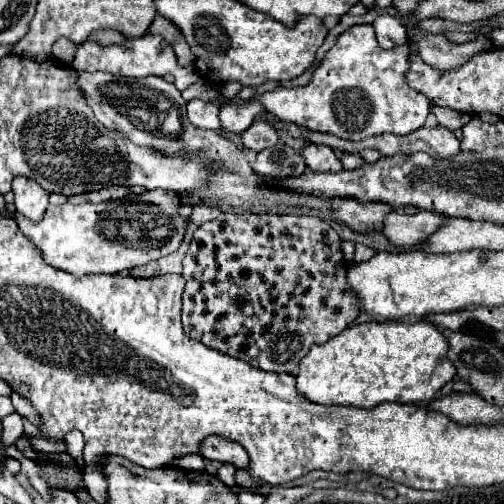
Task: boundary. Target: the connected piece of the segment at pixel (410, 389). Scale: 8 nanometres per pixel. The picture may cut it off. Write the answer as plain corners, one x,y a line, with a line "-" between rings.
418,320
414,324
410,322
366,322
366,324
354,324
350,328
346,328
342,334
330,338
326,344
320,344
320,346
312,346
308,356
304,356
300,360
300,366
298,366
298,376
296,376
296,382
298,382
298,390
302,390
302,394
306,394
306,398
310,398
312,402
318,402
318,404
324,404
324,406
358,406
358,408
374,408
378,404
384,404
384,402
412,402
412,404
428,404
434,394
444,386
448,384
452,378
456,376
456,368
454,364
448,360
448,340
446,336
430,322
426,320

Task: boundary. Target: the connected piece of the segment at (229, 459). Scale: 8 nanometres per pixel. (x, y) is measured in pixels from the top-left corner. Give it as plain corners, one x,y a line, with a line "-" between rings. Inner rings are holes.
208,438
204,444
204,458
222,464
232,464
234,468
248,470
250,456
236,442
226,442
224,438

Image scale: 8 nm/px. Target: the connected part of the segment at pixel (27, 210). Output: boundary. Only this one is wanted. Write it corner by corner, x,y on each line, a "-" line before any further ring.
18,176
18,178
14,178
12,192
14,192
16,212
20,212
22,216
26,216
34,222
42,220
50,194
38,182
24,178
24,176

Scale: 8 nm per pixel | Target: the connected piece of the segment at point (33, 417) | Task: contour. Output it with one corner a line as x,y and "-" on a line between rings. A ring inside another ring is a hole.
14,392
10,398
12,398
12,404
14,404
16,412
18,412
22,418
28,418
30,422
38,422
38,412
36,412
36,408
32,406
32,402
30,402
28,398
24,398
24,396
16,394
16,392

